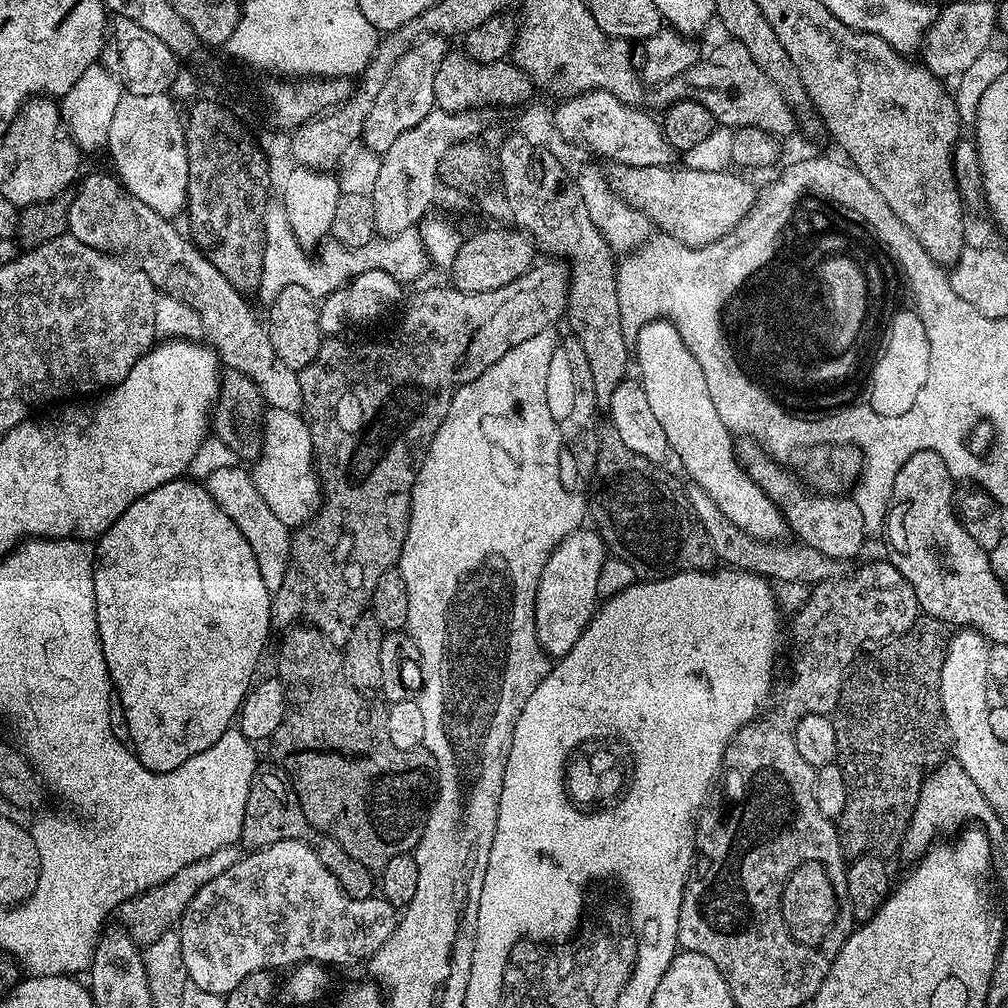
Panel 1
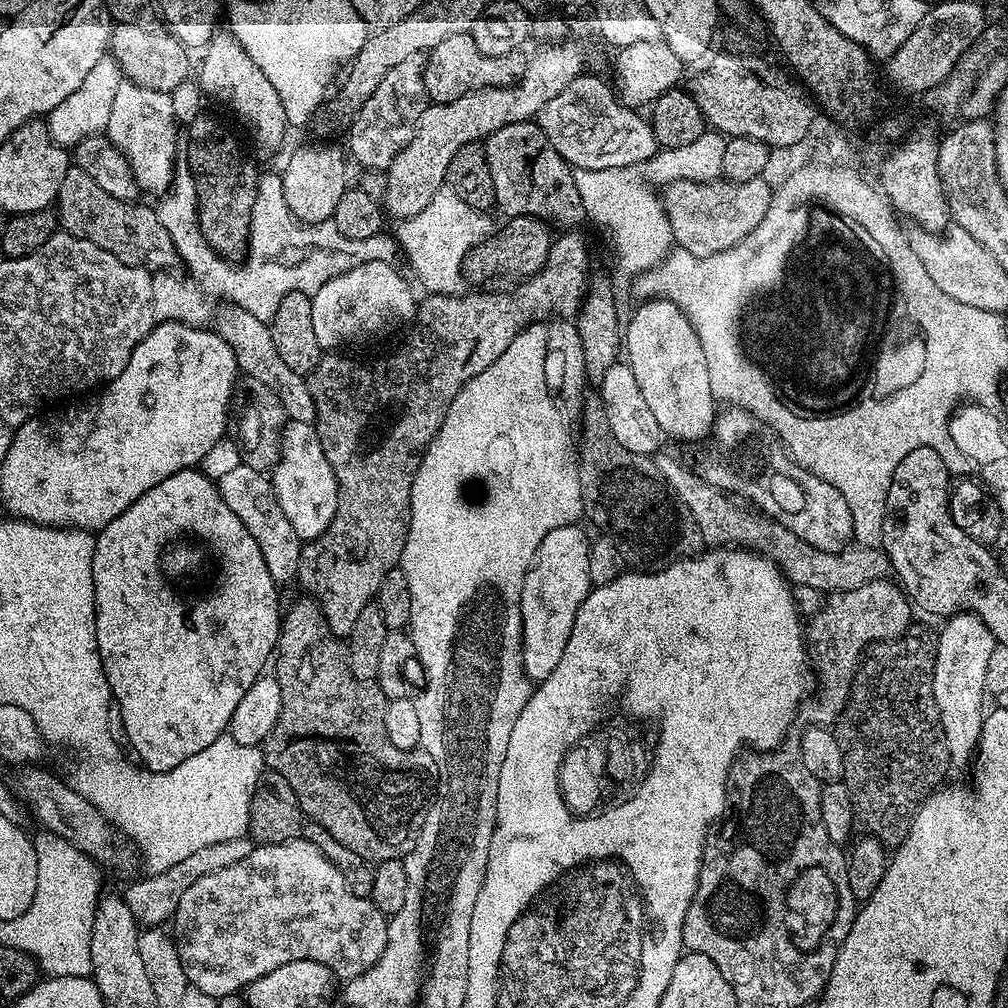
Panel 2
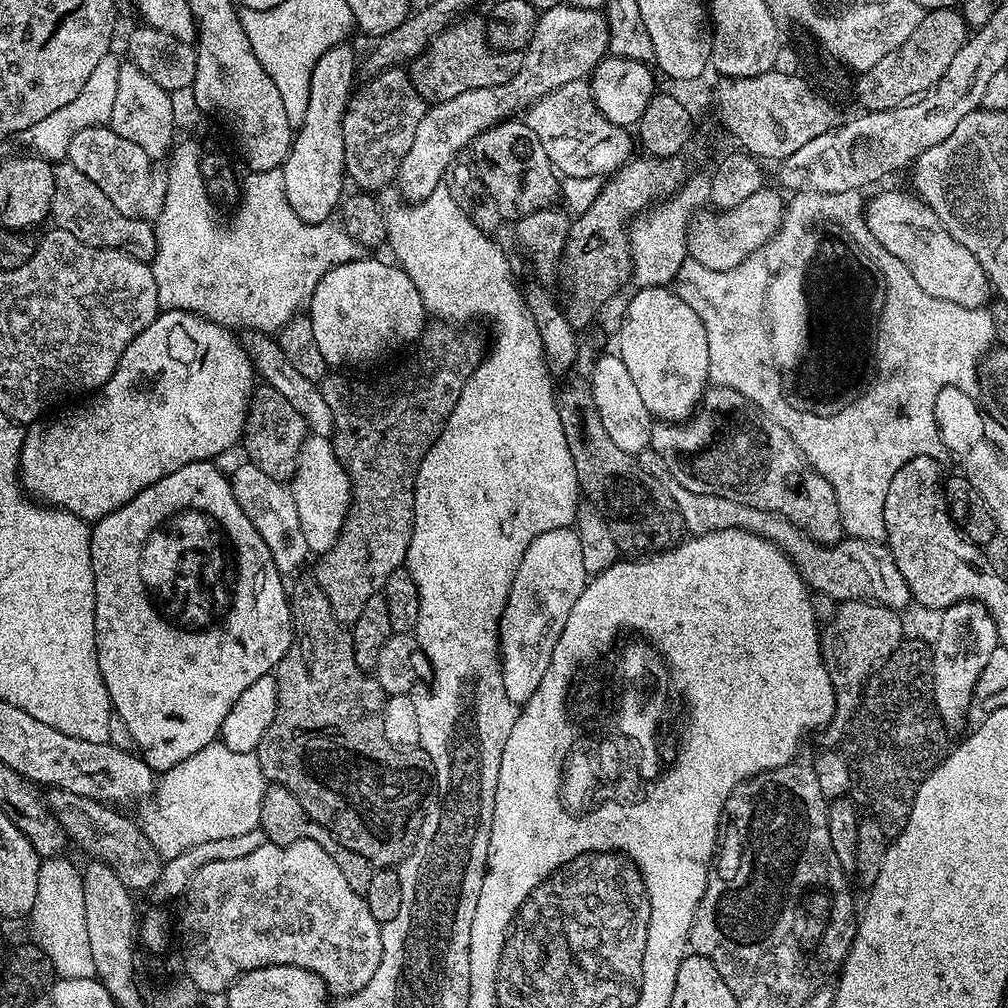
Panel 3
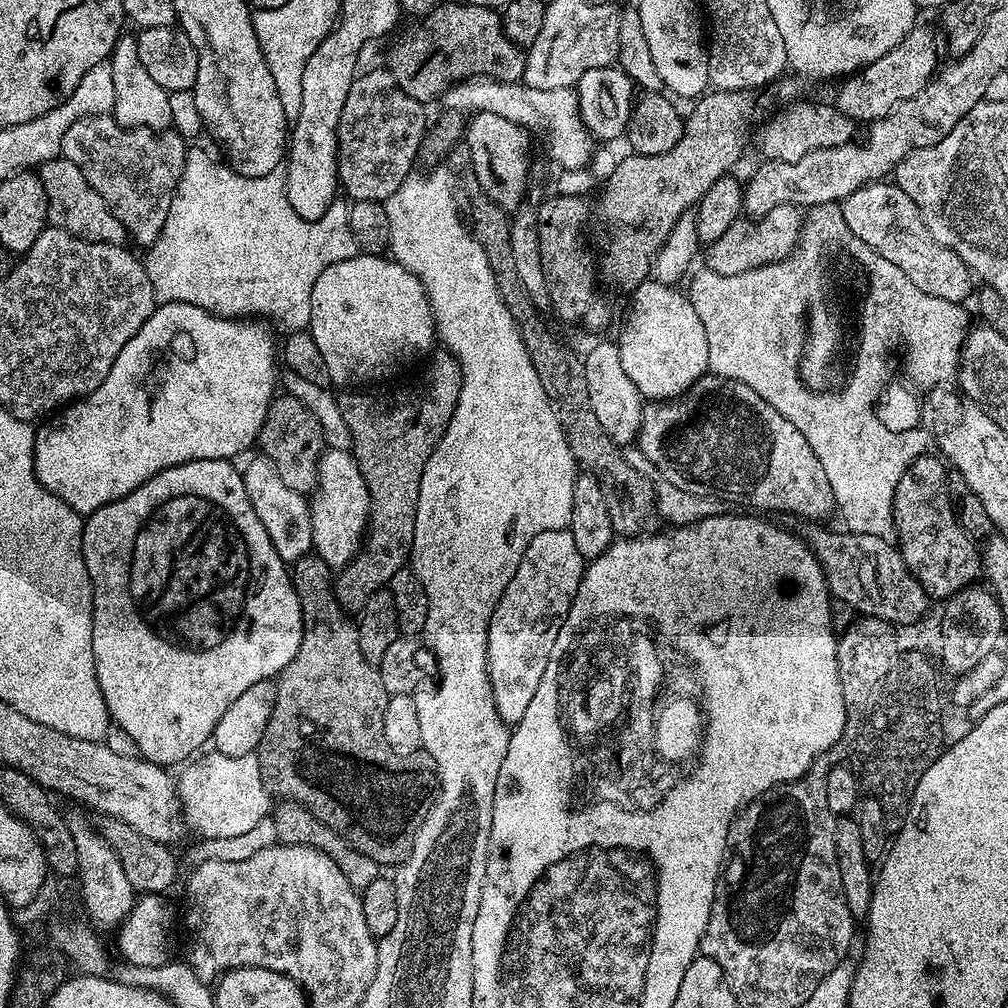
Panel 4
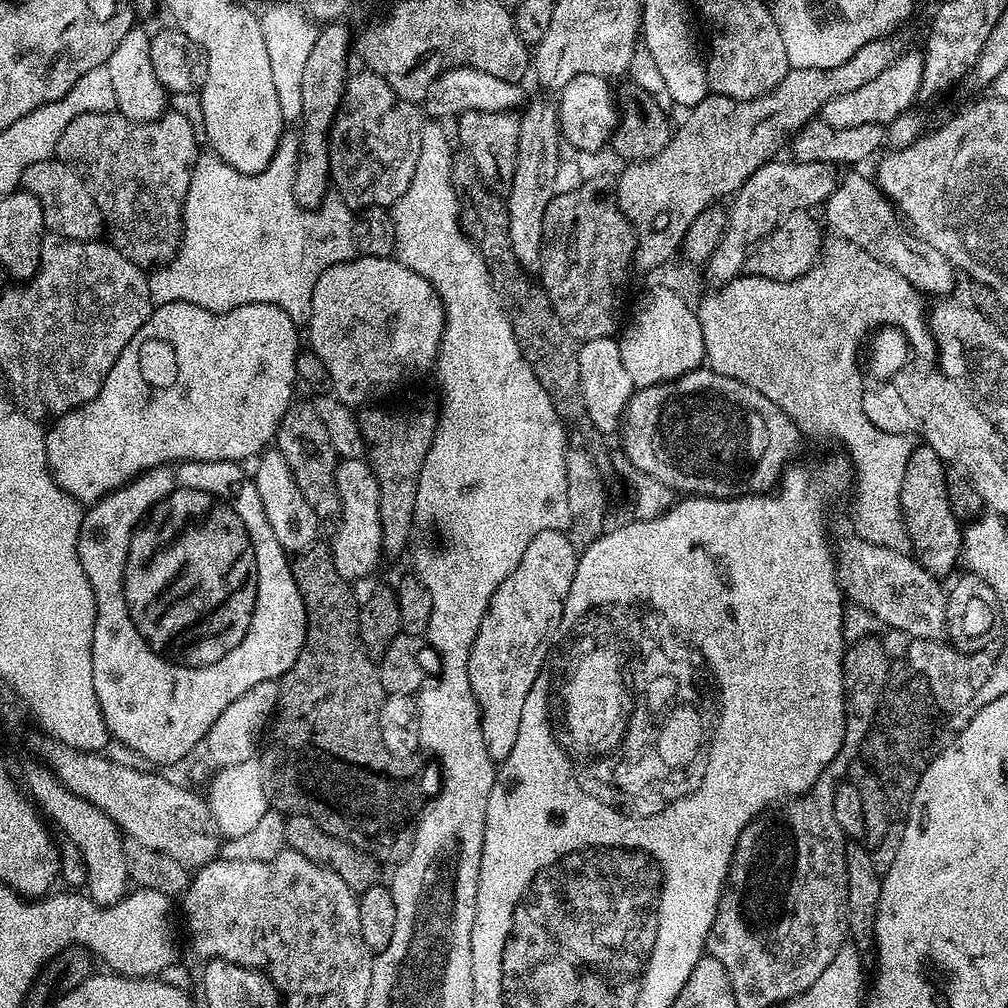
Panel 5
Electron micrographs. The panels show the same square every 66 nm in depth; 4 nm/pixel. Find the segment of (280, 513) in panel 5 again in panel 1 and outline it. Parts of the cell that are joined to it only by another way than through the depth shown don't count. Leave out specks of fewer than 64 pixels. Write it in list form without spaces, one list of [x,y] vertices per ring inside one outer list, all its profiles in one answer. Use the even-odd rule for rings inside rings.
[[[244,466],[214,470],[206,479],[206,487],[210,498],[226,510],[226,515],[242,535],[246,542],[250,542],[250,550],[254,550],[254,558],[258,558],[258,570],[262,570],[262,578],[266,582],[268,591],[275,594],[282,586],[282,578],[286,578],[286,570],[290,562],[292,549],[292,532],[284,525],[282,518],[262,502],[262,494],[254,486],[249,469]]]

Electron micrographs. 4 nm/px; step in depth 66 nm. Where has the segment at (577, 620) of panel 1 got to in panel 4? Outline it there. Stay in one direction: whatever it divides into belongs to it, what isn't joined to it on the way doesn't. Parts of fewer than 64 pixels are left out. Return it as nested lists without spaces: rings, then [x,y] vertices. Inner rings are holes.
[[[556,529],[538,534],[526,546],[526,554],[522,554],[522,562],[518,562],[518,570],[514,570],[514,578],[510,578],[490,618],[486,638],[488,677],[494,706],[509,726],[515,726],[526,714],[534,690],[542,682],[550,650],[554,650],[554,638],[558,638],[558,630],[578,594],[585,567],[585,558],[578,554],[570,531]]]

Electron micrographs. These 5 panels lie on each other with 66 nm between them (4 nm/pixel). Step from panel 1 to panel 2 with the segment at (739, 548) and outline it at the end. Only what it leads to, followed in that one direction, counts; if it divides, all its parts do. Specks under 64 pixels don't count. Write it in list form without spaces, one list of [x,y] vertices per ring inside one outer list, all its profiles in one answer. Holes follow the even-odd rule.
[[[661,450],[655,453],[656,469],[659,470],[665,486],[675,494],[677,500],[682,501],[686,510],[690,510],[696,529],[700,531],[700,539],[705,545],[743,548],[758,556],[764,556],[786,577],[789,584],[814,586],[814,590],[821,594],[854,590],[858,586],[866,586],[866,582],[882,580],[889,575],[888,557],[879,547],[849,546],[843,552],[818,550],[815,546],[810,546],[810,542],[802,542],[798,534],[786,530],[786,526],[741,506],[729,493],[721,492],[720,489],[705,483],[699,475],[693,471],[691,473],[674,457],[667,456],[666,452]]]

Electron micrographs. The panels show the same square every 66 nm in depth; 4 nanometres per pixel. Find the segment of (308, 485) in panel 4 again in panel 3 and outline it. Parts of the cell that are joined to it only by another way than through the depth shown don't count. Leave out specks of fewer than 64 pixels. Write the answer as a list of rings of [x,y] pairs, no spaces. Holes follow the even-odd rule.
[[[261,383],[255,389],[254,395],[248,405],[248,421],[244,424],[242,443],[248,451],[251,463],[257,464],[270,478],[281,482],[292,479],[293,465],[300,457],[300,447],[308,439],[310,433],[302,414],[278,394],[278,390],[269,384]]]

